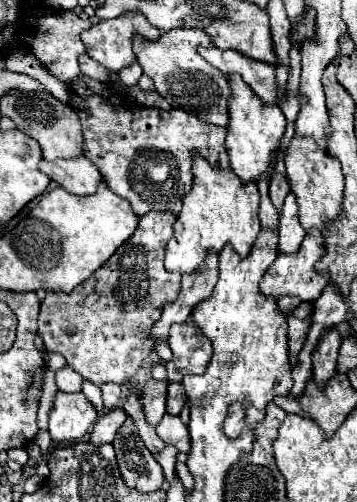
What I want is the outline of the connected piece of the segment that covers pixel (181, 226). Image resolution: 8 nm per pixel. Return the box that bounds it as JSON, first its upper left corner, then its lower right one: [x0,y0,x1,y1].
[165,154,261,274]

